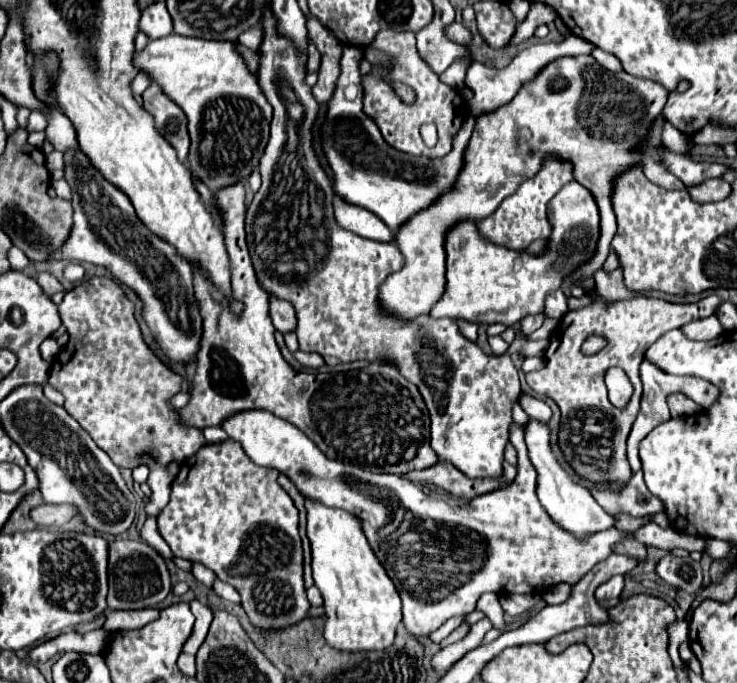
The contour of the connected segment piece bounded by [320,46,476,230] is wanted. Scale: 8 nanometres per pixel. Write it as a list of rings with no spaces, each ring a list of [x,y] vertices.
[[[344,48],[344,60],[340,60],[340,78],[328,102],[326,120],[320,126],[320,142],[328,166],[334,174],[334,194],[338,194],[348,204],[366,208],[368,212],[376,214],[390,230],[396,230],[412,214],[430,206],[438,194],[454,184],[456,174],[462,168],[462,152],[468,144],[476,120],[471,114],[465,117],[460,132],[454,138],[452,152],[444,158],[430,160],[422,156],[410,156],[388,146],[376,122],[362,110],[362,84],[358,70],[358,60],[362,54],[362,48]]]

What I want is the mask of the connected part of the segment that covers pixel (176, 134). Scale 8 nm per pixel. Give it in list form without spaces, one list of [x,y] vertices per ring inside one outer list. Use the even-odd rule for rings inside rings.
[[[150,84],[144,90],[142,106],[146,112],[152,114],[154,122],[156,122],[156,130],[162,136],[164,136],[164,128],[166,128],[166,140],[178,152],[178,160],[184,162],[188,156],[188,146],[190,146],[184,112],[174,102],[170,102],[168,96],[164,96],[160,86],[154,86],[154,84]]]

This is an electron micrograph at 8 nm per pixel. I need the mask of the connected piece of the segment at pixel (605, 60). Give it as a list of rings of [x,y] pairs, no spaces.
[[[596,48],[596,50],[592,52],[592,56],[594,56],[602,66],[606,66],[608,70],[612,70],[612,72],[624,72],[624,68],[620,66],[620,62],[618,62],[612,54],[608,54],[608,52],[604,52],[604,50]]]

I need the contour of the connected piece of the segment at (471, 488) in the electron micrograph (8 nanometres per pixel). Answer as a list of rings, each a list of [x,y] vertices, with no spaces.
[[[438,462],[426,470],[420,470],[420,472],[408,472],[402,478],[416,482],[418,486],[422,486],[426,482],[434,484],[434,486],[446,490],[448,494],[452,494],[456,498],[464,498],[464,500],[472,500],[480,494],[500,488],[498,480],[490,480],[490,478],[472,480],[472,478],[464,476],[458,468],[454,468],[450,462]]]

